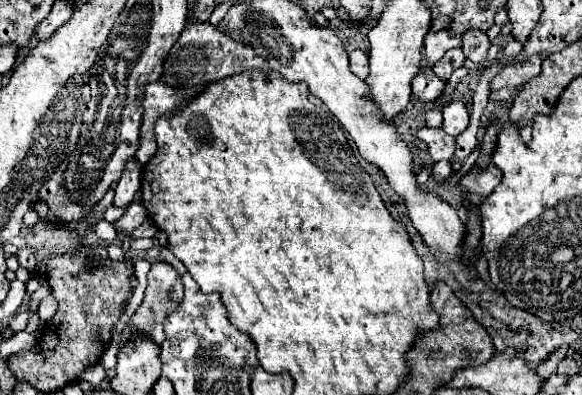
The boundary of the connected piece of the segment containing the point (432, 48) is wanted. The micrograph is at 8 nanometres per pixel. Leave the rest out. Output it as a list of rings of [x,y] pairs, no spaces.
[[[431,31],[425,37],[425,55],[429,63],[437,63],[445,51],[453,49],[453,47],[461,47],[461,35],[453,33],[453,31]]]

